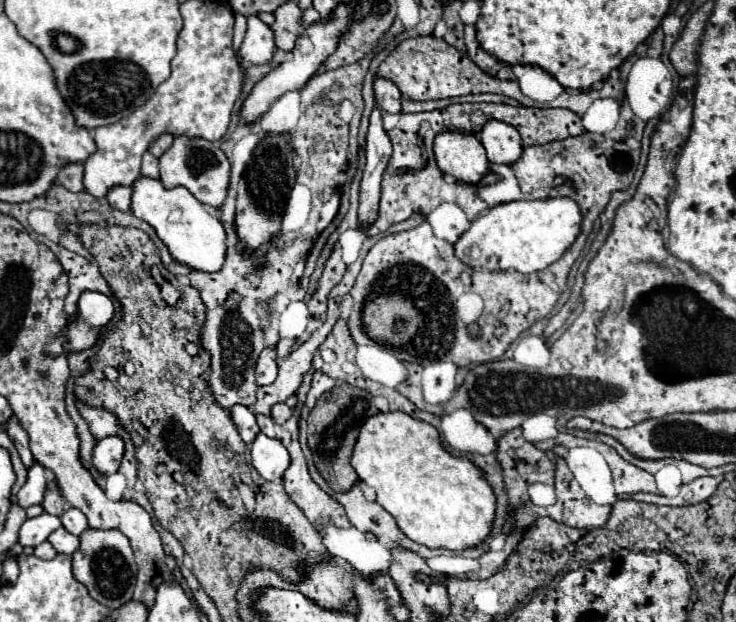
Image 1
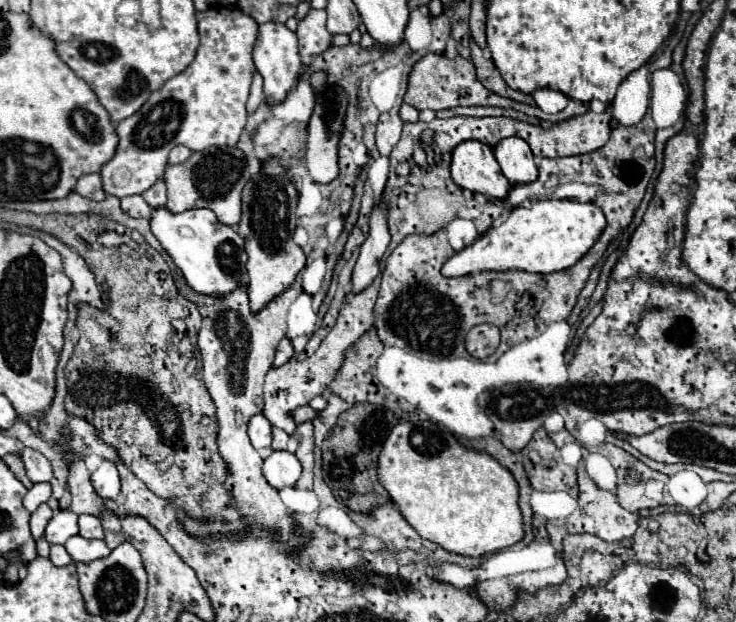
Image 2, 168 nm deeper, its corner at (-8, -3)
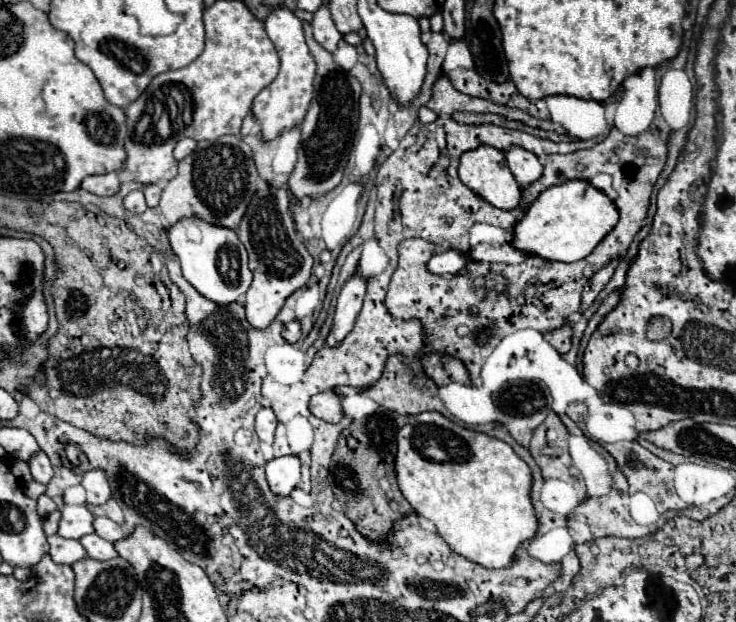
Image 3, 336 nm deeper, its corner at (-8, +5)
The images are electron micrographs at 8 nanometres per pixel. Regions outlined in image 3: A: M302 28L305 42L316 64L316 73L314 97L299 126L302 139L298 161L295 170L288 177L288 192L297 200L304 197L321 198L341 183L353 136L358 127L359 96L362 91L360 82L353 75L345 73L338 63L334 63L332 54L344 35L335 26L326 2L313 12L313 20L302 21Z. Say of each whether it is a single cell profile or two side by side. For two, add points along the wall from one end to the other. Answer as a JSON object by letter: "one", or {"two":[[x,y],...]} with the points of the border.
{"A":{"two":[[310,21],[312,36],[331,54]]}}

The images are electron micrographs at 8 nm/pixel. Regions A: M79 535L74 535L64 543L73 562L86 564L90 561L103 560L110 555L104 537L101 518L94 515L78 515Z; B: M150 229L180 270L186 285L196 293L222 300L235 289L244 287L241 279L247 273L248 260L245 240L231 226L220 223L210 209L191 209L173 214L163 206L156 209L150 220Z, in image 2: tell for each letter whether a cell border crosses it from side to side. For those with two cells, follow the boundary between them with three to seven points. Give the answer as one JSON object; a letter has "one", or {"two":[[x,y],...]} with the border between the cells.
{"A":{"two":[[79,535],[86,538],[99,538],[103,540]]},"B":"one"}

